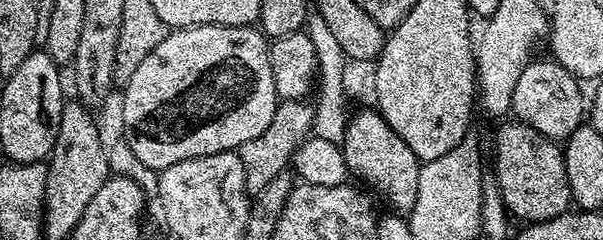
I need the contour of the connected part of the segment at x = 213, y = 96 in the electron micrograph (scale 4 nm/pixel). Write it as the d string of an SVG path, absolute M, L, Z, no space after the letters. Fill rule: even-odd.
M200 24L197 28L178 28L169 31L167 38L142 61L142 66L130 74L128 83L123 85L124 105L120 108L120 116L124 119L124 136L128 139L128 148L132 156L144 168L156 168L163 170L174 166L174 162L182 162L199 156L209 156L219 152L231 152L239 150L243 144L250 142L250 138L258 138L266 126L274 118L274 110L278 103L278 97L274 90L274 74L270 70L270 54L268 53L269 41L259 27L243 24L242 26L226 26L225 24Z

